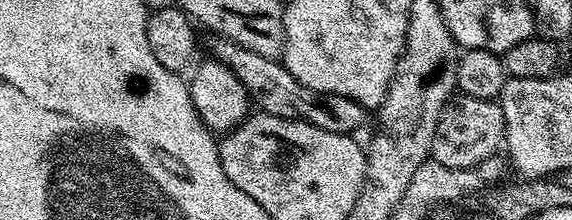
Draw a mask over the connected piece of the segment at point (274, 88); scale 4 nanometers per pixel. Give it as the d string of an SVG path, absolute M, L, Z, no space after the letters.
M221 36L207 37L206 46L210 49L209 57L216 62L229 66L250 94L251 103L261 113L280 116L288 120L300 120L312 124L316 128L324 128L324 132L353 135L366 122L367 107L361 106L348 96L336 96L316 92L312 88L304 88L292 72L288 72L281 61L268 56L260 56L260 52L252 52L240 44Z

